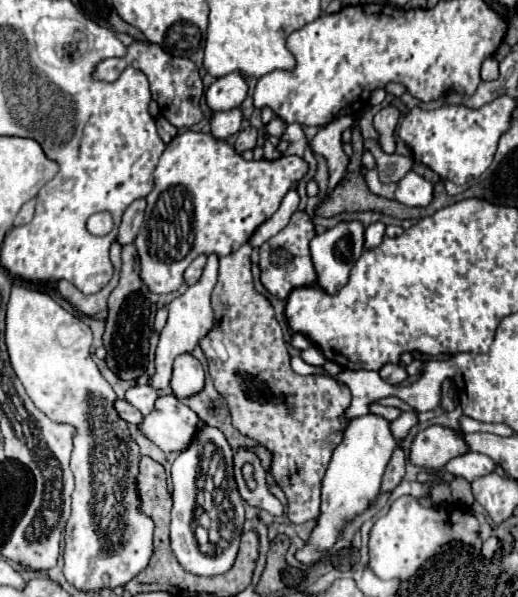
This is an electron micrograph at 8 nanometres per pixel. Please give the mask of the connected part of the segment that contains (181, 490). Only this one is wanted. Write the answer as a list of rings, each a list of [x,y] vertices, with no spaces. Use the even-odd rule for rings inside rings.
[[[201,424],[199,432],[193,436],[193,442],[189,442],[189,446],[175,458],[173,466],[171,466],[171,476],[173,476],[173,510],[171,510],[171,550],[175,554],[175,558],[179,560],[179,564],[189,572],[189,574],[197,574],[197,576],[217,576],[217,574],[225,574],[233,562],[235,562],[235,556],[239,552],[239,536],[235,536],[231,542],[229,542],[229,548],[223,550],[221,554],[217,556],[203,556],[199,552],[199,546],[197,546],[197,540],[195,540],[195,532],[193,532],[193,510],[195,510],[195,482],[197,482],[197,474],[199,474],[199,454],[205,446],[205,442],[213,442],[217,448],[221,448],[221,452],[225,452],[225,464],[227,468],[231,468],[231,456],[233,456],[233,450],[231,446],[227,444],[223,432],[215,426],[209,426],[209,424]]]

